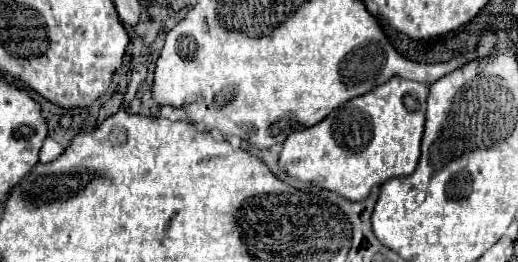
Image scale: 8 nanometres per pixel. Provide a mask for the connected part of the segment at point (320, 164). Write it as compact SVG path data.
M391 78L311 128L293 132L281 148L279 170L313 182L351 202L363 200L373 186L395 176L409 176L419 160L419 144L425 124L427 84Z

